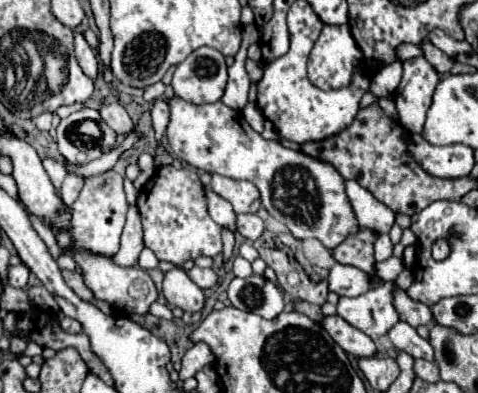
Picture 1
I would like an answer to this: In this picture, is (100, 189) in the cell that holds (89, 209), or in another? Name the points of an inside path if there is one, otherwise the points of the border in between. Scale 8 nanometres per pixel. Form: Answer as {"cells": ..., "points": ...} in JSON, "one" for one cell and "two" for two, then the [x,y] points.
{"cells":"one","points":[[102,203]]}

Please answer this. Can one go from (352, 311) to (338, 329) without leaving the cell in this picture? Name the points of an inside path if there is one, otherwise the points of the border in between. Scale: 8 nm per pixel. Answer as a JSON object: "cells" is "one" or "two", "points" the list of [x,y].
{"cells":"two","points":[[336,314],[340,315],[349,325],[353,325],[359,331],[363,331],[374,342],[378,343]]}

